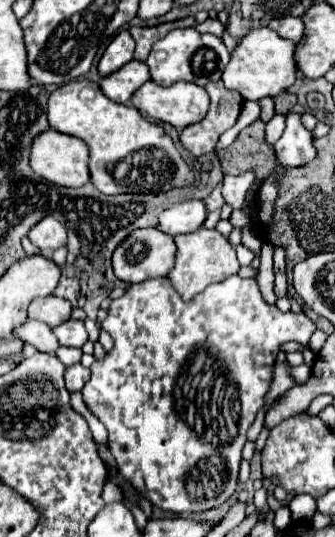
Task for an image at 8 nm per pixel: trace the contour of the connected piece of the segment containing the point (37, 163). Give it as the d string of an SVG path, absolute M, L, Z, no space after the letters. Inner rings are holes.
M44 130L34 136L30 146L30 168L58 186L82 186L88 182L88 146L70 134L62 134L58 130Z

